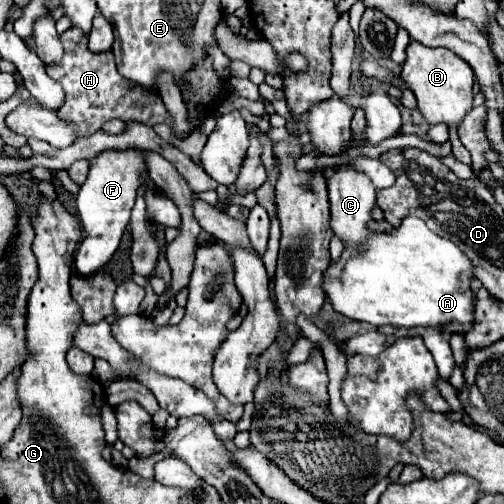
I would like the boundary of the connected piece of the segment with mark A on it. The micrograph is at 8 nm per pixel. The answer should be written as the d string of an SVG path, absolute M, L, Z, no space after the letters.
M406 216L400 228L392 234L372 234L368 252L364 256L342 254L338 264L328 268L328 298L336 312L346 318L368 322L372 326L398 326L398 328L436 328L442 332L466 334L474 328L474 292L470 288L474 266L470 258L450 240L428 230L424 220Z

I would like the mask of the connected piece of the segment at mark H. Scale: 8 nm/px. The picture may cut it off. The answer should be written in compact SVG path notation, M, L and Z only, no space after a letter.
M76 28L66 30L60 36L60 40L64 46L64 60L56 68L46 68L46 72L52 80L60 82L66 92L66 98L58 110L58 116L62 120L74 122L78 126L80 136L90 136L90 134L98 132L102 128L102 124L112 118L118 118L124 122L136 120L136 122L142 122L148 126L154 126L158 122L166 122L166 124L172 122L168 112L166 112L166 120L164 120L164 104L162 104L158 92L140 88L136 82L124 80L116 72L114 56L110 50L100 52L100 54L90 52L88 40L80 40L80 32L76 32Z

